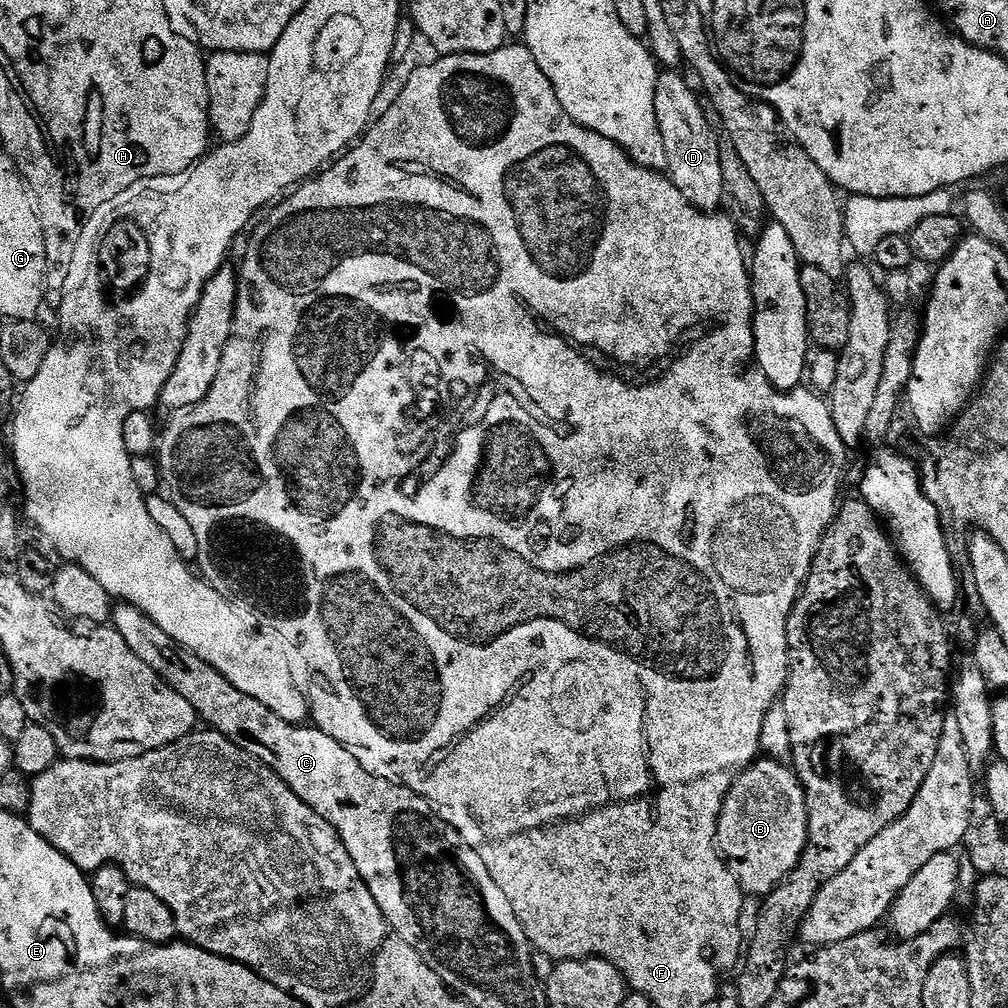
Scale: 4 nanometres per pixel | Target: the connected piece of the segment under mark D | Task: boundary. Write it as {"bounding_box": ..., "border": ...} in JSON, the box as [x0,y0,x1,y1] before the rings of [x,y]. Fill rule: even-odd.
{"bounding_box":[654,70,726,212],"border":[[[664,70],[664,71],[661,71],[661,72],[660,72],[660,73],[659,73],[659,75],[657,75],[657,78],[656,78],[656,93],[655,93],[655,94],[654,94],[654,110],[655,110],[655,111],[656,111],[656,117],[657,117],[657,118],[658,118],[658,130],[662,130],[662,138],[663,138],[663,139],[664,139],[664,145],[665,145],[665,146],[666,146],[666,158],[667,158],[667,159],[668,159],[668,167],[667,167],[667,169],[666,169],[666,172],[667,172],[667,175],[668,175],[668,176],[669,176],[669,177],[670,177],[670,179],[671,179],[671,180],[672,180],[672,181],[673,181],[673,182],[674,182],[674,186],[678,186],[678,190],[682,190],[682,198],[686,198],[686,202],[690,202],[690,203],[691,203],[691,204],[692,204],[692,205],[694,205],[694,207],[696,207],[696,208],[701,208],[701,209],[702,209],[702,211],[703,211],[703,212],[716,212],[716,211],[717,211],[717,209],[719,209],[719,207],[718,207],[718,206],[719,206],[719,204],[720,204],[720,203],[721,203],[721,204],[722,204],[722,205],[723,205],[723,204],[724,204],[724,203],[725,203],[725,200],[726,200],[726,197],[725,197],[725,195],[724,195],[724,182],[723,182],[723,180],[722,180],[722,149],[720,149],[720,140],[719,140],[719,138],[718,138],[718,137],[716,137],[716,132],[715,132],[715,130],[714,130],[714,129],[712,129],[712,124],[711,124],[711,122],[710,122],[710,121],[708,121],[708,116],[709,116],[709,113],[708,113],[708,112],[707,112],[707,111],[706,111],[706,108],[705,108],[705,105],[704,105],[704,104],[703,104],[703,103],[702,103],[702,100],[701,100],[701,104],[702,104],[702,105],[700,105],[700,100],[699,100],[699,98],[698,98],[698,97],[696,97],[696,92],[695,92],[695,90],[694,90],[694,89],[692,89],[692,88],[691,88],[691,86],[690,86],[690,85],[688,85],[688,84],[687,84],[687,82],[686,82],[686,81],[684,81],[684,80],[683,80],[683,78],[682,78],[682,77],[680,77],[680,76],[679,76],[679,75],[680,75],[680,74],[681,74],[681,73],[680,73],[680,72],[679,72],[679,71],[676,71],[676,70]]]}

